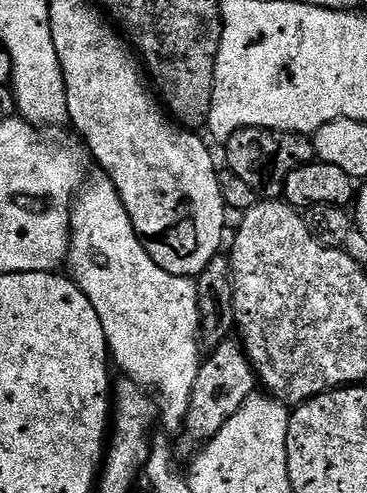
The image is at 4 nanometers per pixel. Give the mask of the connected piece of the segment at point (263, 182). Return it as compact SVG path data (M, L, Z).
M247 126L244 130L237 131L232 138L226 139L225 146L227 146L226 169L237 172L241 180L246 180L258 194L267 200L282 199L283 185L289 172L316 161L314 141L306 134L297 134L289 130L267 130L264 126Z

